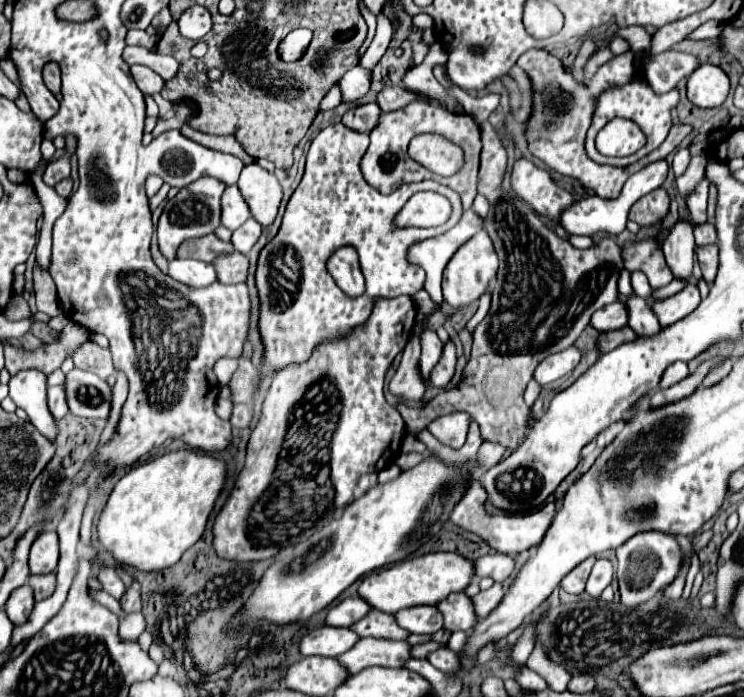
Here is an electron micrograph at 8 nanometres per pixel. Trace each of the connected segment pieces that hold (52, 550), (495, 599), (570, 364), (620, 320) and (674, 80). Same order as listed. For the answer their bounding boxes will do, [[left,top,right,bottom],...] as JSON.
[[29,529,59,575],[473,583,505,619],[533,345,581,387],[591,301,629,333],[645,51,699,93]]

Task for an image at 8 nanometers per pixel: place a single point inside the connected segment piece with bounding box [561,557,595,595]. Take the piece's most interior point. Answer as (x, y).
(574, 582)

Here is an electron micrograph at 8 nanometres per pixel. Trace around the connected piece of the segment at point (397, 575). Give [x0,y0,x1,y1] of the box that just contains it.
[359,551,475,613]

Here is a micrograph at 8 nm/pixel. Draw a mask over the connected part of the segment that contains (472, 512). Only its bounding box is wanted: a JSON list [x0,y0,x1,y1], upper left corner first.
[451,483,555,555]

